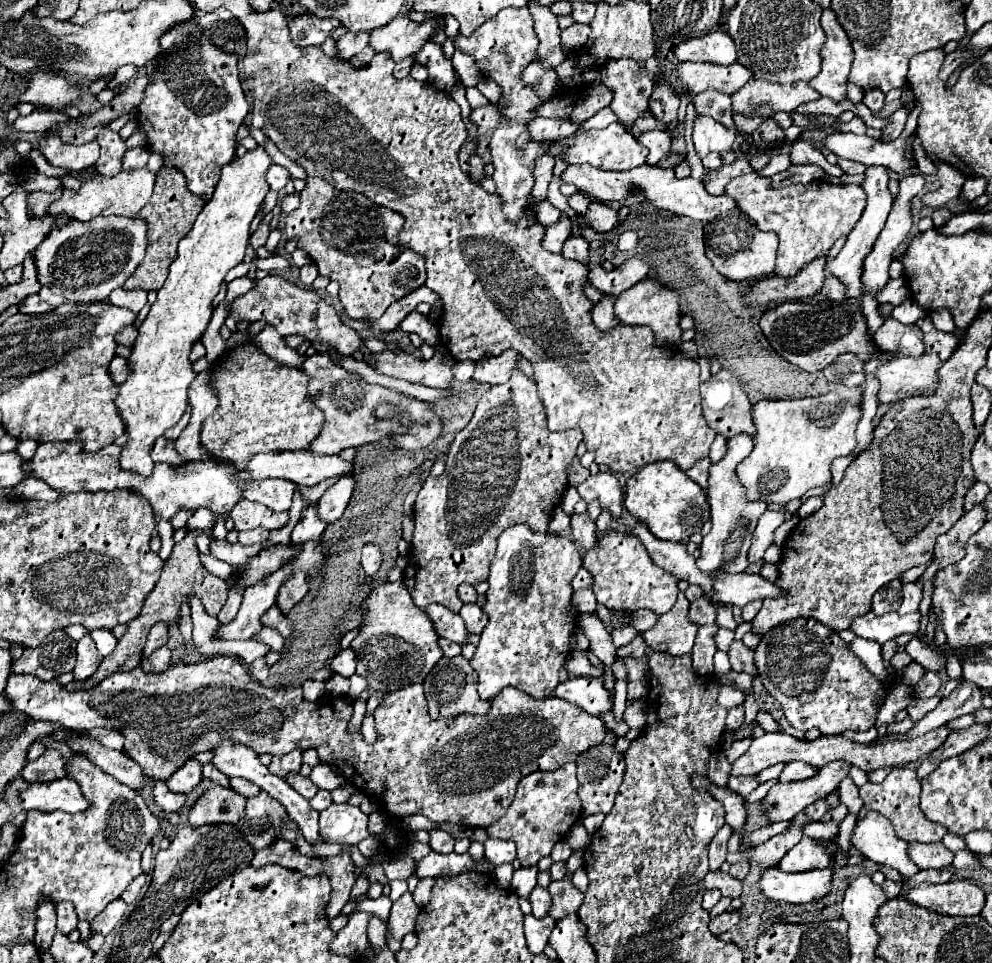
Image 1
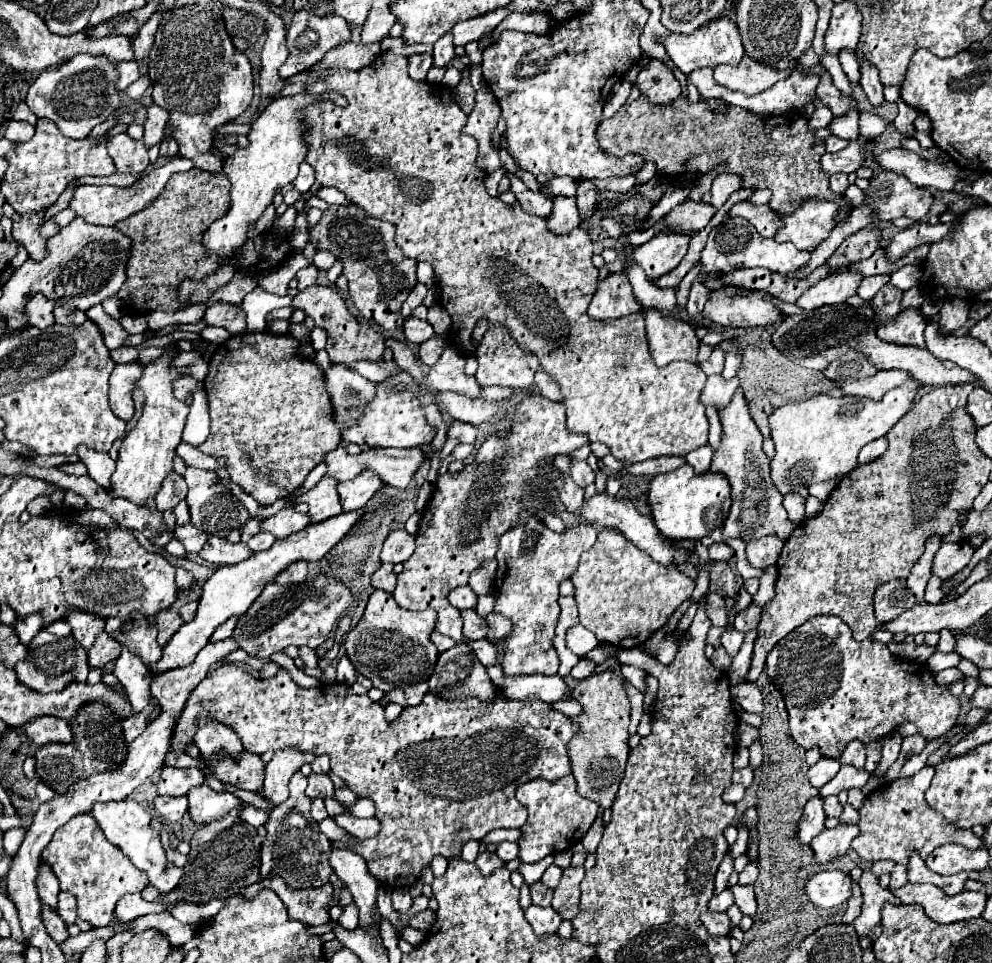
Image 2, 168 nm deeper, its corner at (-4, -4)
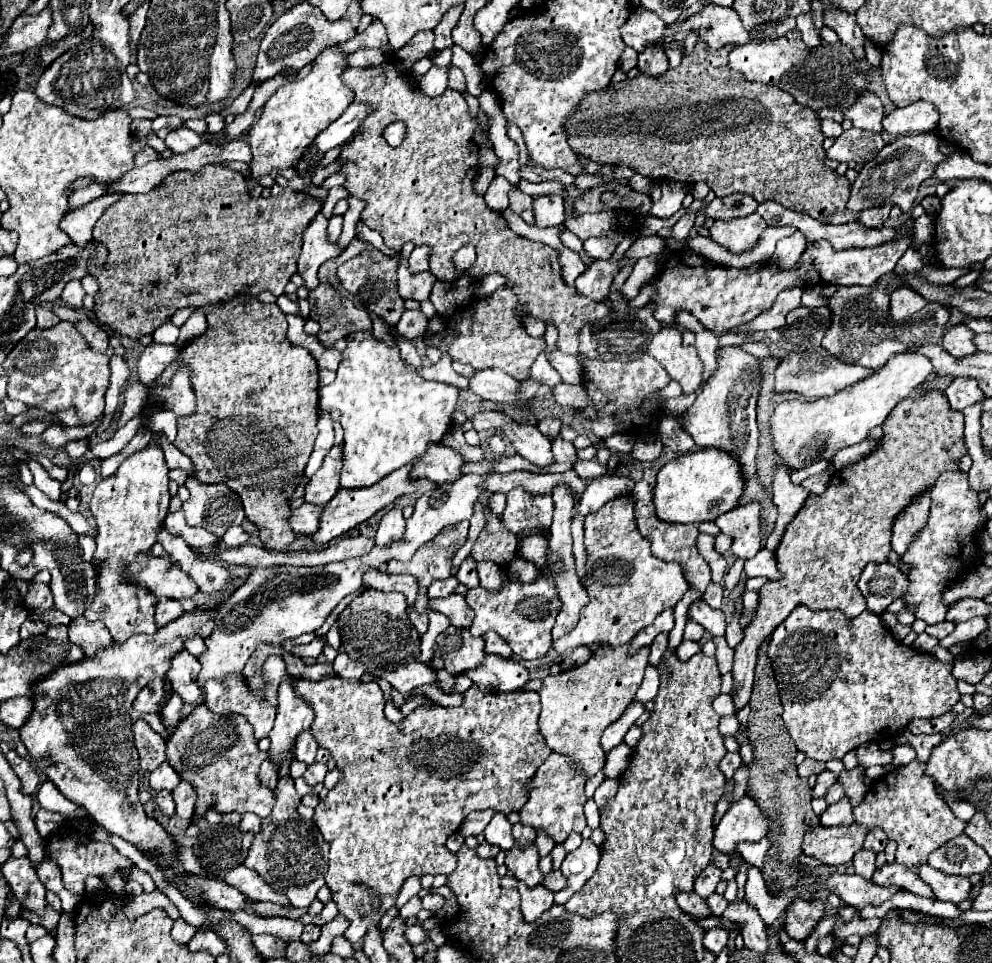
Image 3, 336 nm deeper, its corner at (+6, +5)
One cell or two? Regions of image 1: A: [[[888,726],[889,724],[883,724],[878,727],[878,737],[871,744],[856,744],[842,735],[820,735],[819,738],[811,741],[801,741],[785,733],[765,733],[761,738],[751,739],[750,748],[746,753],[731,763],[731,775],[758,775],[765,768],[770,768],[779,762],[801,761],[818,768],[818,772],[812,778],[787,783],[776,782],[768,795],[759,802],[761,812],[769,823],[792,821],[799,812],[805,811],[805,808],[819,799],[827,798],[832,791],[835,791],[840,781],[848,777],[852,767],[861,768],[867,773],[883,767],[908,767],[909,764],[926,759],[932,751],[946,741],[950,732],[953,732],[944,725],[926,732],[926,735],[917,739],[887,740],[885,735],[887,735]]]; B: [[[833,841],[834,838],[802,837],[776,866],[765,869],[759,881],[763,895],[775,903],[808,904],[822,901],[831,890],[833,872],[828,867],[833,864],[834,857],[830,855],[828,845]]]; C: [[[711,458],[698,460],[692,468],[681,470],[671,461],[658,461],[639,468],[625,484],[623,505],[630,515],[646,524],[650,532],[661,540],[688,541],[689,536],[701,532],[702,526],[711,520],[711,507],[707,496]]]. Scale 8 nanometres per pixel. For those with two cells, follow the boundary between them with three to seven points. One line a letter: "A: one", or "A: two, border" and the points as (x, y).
A: two, border (853, 766), (847, 761), (835, 759), (825, 763), (819, 769)
B: two, border (776, 865), (784, 871), (806, 871), (816, 868), (827, 868)
C: two, border (685, 471), (689, 477), (706, 491)

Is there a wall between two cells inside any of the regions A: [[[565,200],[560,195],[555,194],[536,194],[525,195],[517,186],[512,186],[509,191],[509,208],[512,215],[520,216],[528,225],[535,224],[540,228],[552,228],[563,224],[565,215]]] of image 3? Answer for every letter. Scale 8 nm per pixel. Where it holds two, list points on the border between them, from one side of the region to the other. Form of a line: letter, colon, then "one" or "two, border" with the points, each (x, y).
A: two, border (532, 196), (531, 204), (535, 223)

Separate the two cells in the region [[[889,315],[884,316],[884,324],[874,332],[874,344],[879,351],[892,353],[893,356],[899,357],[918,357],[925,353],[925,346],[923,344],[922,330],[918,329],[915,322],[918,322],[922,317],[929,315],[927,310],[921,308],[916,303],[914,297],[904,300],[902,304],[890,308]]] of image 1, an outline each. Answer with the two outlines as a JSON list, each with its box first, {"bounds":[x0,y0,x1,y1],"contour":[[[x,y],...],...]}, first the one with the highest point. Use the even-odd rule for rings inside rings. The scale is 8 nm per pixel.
[{"bounds":[889,297,929,325],"contour":[[[914,297],[904,300],[902,304],[890,308],[889,316],[894,320],[899,320],[906,325],[915,325],[922,317],[929,315],[927,310],[921,308],[920,305],[916,303]]]},{"bounds":[874,316,925,357],"contour":[[[884,316],[884,324],[874,332],[874,344],[879,351],[899,357],[918,357],[925,353],[922,330]]]}]

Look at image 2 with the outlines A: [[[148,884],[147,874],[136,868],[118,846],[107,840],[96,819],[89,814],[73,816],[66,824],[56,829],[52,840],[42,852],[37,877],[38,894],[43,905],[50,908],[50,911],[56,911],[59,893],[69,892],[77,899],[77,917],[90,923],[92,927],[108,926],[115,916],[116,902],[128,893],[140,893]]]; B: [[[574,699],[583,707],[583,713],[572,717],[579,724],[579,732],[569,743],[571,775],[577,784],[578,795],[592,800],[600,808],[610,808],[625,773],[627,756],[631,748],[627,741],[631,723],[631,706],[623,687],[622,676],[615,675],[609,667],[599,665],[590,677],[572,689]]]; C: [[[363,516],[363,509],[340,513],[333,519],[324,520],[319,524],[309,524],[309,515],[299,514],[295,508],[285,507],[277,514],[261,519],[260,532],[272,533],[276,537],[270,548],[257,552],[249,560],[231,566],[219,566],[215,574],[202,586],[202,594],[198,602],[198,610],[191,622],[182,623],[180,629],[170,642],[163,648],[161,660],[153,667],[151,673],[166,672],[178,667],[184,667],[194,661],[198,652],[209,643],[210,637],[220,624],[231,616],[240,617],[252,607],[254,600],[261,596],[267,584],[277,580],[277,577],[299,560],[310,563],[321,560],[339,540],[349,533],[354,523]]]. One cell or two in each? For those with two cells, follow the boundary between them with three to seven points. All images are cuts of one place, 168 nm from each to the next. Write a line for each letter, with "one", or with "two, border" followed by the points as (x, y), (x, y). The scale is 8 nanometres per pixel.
A: two, border (41, 863), (44, 862), (53, 873), (61, 890)
B: one
C: two, border (309, 524), (292, 532), (276, 539)

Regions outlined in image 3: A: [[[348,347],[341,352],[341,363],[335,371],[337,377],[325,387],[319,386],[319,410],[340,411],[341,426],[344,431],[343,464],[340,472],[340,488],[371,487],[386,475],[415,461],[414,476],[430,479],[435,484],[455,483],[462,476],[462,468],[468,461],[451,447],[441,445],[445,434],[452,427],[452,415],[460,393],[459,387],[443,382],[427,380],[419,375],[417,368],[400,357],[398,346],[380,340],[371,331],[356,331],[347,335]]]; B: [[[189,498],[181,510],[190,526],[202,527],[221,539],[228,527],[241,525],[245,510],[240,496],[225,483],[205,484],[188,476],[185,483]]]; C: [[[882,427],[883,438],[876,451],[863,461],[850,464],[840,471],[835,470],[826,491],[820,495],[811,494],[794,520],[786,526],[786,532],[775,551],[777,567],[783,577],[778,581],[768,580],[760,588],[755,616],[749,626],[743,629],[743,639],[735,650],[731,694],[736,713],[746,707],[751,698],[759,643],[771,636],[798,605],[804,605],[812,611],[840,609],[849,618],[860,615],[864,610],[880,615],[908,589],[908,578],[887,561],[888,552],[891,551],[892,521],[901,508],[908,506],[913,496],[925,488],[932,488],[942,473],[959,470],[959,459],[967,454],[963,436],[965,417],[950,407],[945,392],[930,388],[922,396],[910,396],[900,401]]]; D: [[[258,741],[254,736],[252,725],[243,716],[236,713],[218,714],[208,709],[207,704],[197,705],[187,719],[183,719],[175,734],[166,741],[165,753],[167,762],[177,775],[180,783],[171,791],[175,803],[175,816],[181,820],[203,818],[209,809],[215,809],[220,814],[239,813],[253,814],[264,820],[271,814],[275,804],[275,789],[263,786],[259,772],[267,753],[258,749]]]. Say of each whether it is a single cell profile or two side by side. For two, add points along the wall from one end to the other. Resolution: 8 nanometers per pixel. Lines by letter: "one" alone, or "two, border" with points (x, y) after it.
A: two, border (440, 444), (429, 445), (414, 460)
B: one
C: two, border (886, 561), (869, 562), (860, 571), (856, 585), (867, 609)
D: two, border (181, 780), (185, 780), (196, 794), (191, 818)

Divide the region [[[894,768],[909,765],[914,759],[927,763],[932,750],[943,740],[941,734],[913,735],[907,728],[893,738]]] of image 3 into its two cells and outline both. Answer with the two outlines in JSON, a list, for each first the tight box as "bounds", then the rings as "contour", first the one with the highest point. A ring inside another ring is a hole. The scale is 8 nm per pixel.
[{"bounds":[893,728,943,763],"contour":[[[905,728],[905,730],[899,732],[893,740],[894,744],[897,745],[911,745],[912,748],[916,750],[916,759],[920,762],[927,763],[932,750],[942,742],[943,736],[941,734],[913,735],[913,733],[910,733],[910,731]]]},{"bounds":[891,744,916,768],"contour":[[[902,744],[897,745],[891,749],[891,753],[894,756],[894,768],[909,765],[914,759],[916,759],[916,750],[911,745]]]}]

